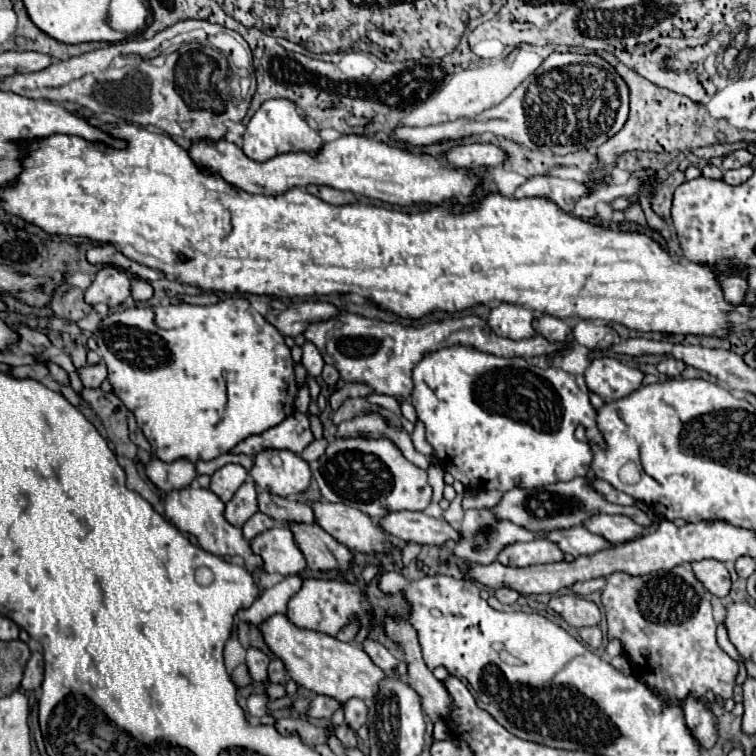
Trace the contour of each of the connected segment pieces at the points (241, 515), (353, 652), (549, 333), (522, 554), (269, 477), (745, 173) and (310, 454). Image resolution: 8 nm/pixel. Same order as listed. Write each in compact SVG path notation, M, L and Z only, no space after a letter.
M244 482L240 486L240 490L234 494L234 498L226 504L224 516L232 526L240 528L256 510L258 510L256 486L254 486L254 482Z
M274 614L266 618L258 626L258 630L264 642L268 644L268 648L284 662L288 676L306 690L312 690L322 696L330 696L340 704L348 702L354 696L362 700L370 700L378 692L378 682L384 678L384 672L356 644L340 642L338 638L322 632L302 630L294 626L284 614Z
M540 316L534 322L534 326L536 326L538 334L544 336L546 340L550 340L550 342L564 342L572 334L570 326L564 320L554 318L554 316Z
M544 538L532 542L516 542L514 546L502 550L502 554L498 556L500 564L514 566L514 568L560 562L562 558L564 558L562 550L558 550L558 546L554 546L552 542L546 542Z
M262 450L254 456L250 470L256 486L278 496L302 492L310 486L312 474L308 464L290 450Z
M742 166L742 168L736 168L736 170L726 170L722 180L724 180L726 184L730 184L730 186L740 186L740 184L744 184L750 176L752 176L752 168L750 168L750 166Z
M324 438L322 440L312 440L310 446L306 446L306 450L302 452L302 458L306 462L312 462L312 460L316 460L316 458L320 458L324 454L326 446L328 446L328 440L324 440Z

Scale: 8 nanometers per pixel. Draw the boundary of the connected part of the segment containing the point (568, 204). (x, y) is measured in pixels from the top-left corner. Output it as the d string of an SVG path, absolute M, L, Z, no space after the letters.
M532 176L528 178L526 184L522 184L514 198L532 198L532 196L548 196L554 202L558 202L558 206L562 210L566 210L568 214L574 210L574 202L578 198L582 198L584 194L588 194L588 188L582 182L576 180L564 180L564 178L556 178L556 176Z

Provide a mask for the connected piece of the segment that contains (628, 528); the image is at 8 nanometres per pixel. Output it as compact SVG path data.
M594 514L584 520L584 528L606 538L610 544L630 542L644 534L644 528L624 514Z

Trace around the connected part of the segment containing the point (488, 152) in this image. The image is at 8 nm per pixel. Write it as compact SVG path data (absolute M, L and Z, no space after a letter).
M464 144L452 148L446 158L460 168L476 170L476 168L494 168L502 166L508 160L508 154L496 144Z

